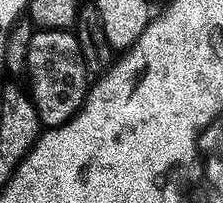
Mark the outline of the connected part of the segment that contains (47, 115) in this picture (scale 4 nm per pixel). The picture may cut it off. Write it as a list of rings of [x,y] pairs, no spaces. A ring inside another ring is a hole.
[[[36,30],[33,41],[29,41],[27,75],[29,80],[31,79],[29,94],[44,128],[60,127],[73,121],[73,117],[77,117],[83,102],[87,99],[89,72],[79,44],[79,36],[74,30]]]

